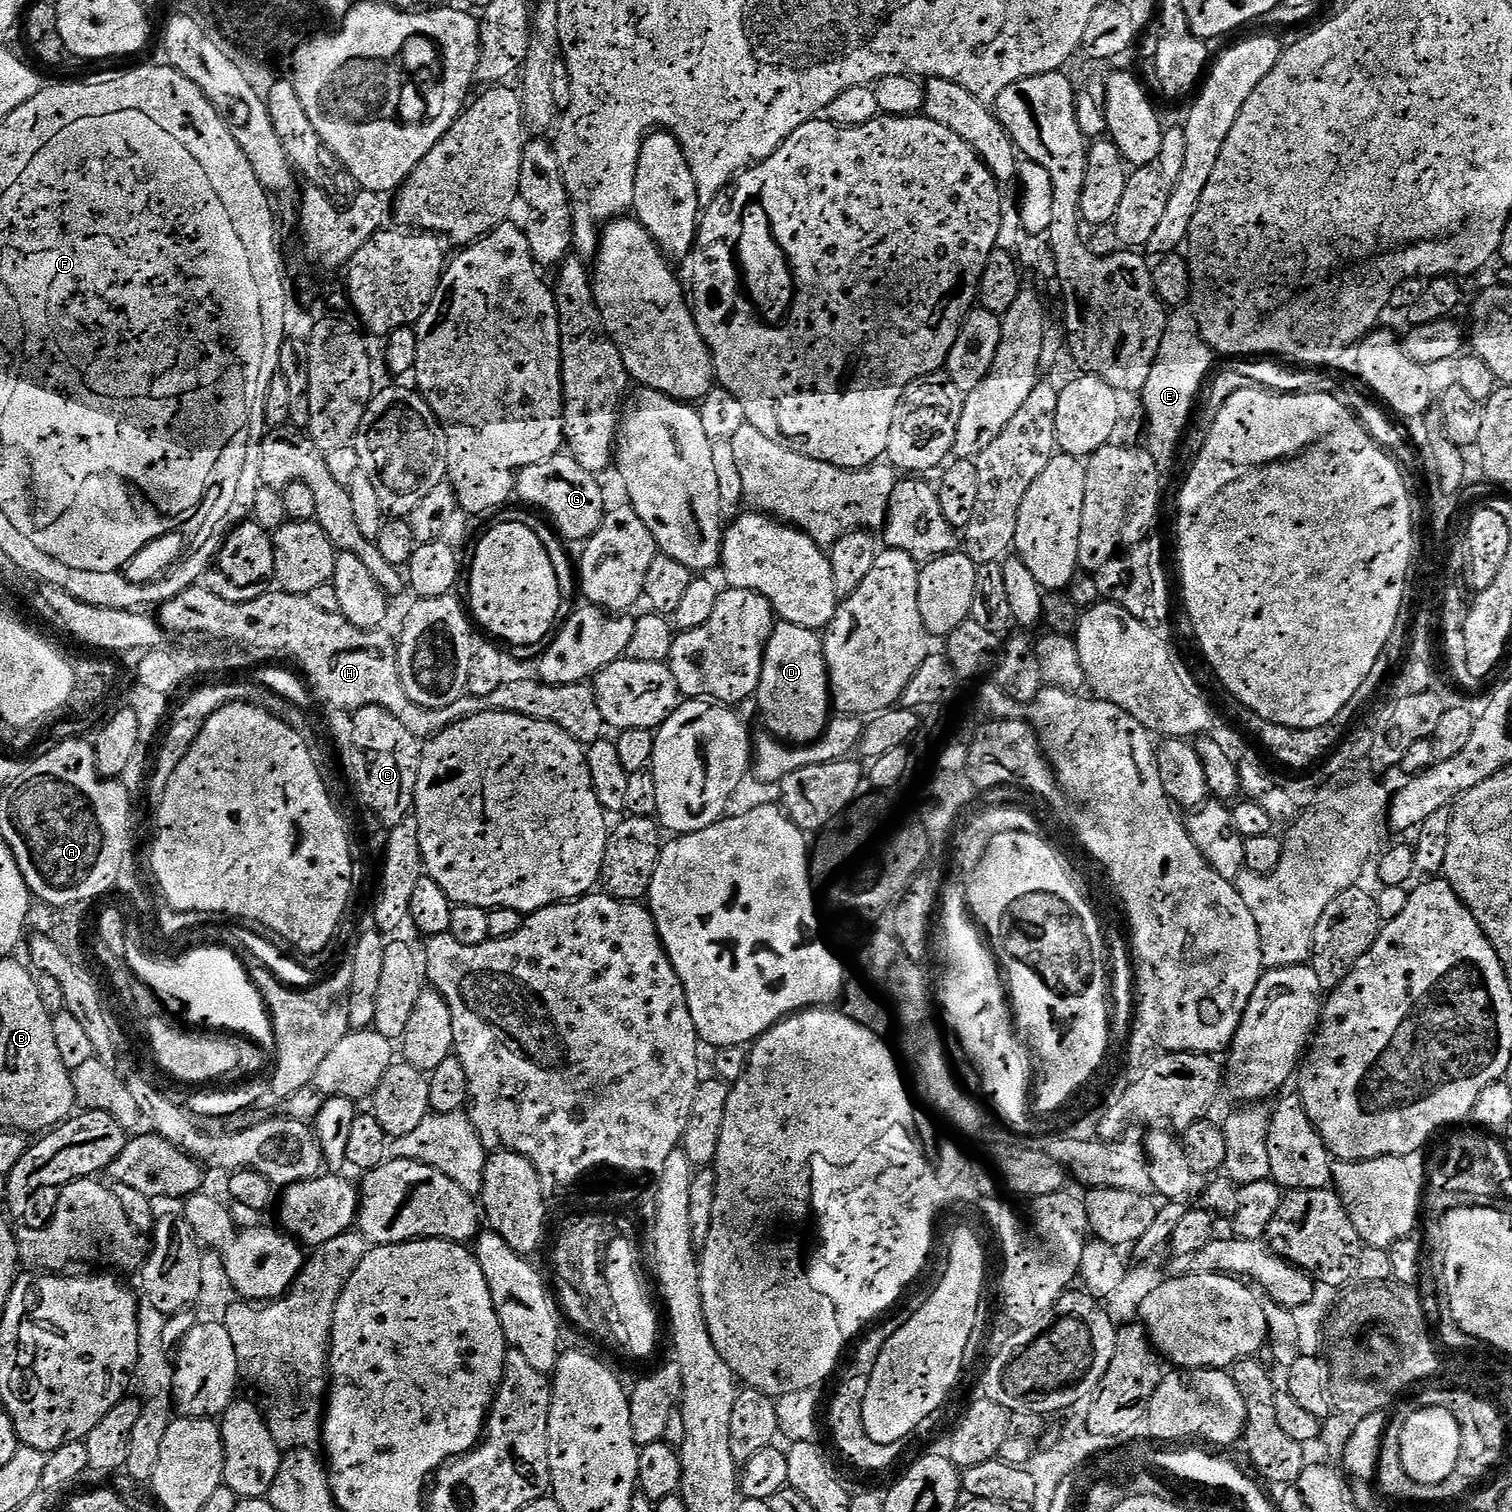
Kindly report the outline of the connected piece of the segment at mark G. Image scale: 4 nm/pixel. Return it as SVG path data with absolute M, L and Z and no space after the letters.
M557 454L542 463L521 469L517 473L515 493L518 500L520 498L528 504L540 506L554 516L554 522L559 532L572 542L579 541L578 543L581 543L587 541L600 528L606 515L603 485L593 473L582 467L570 454Z

